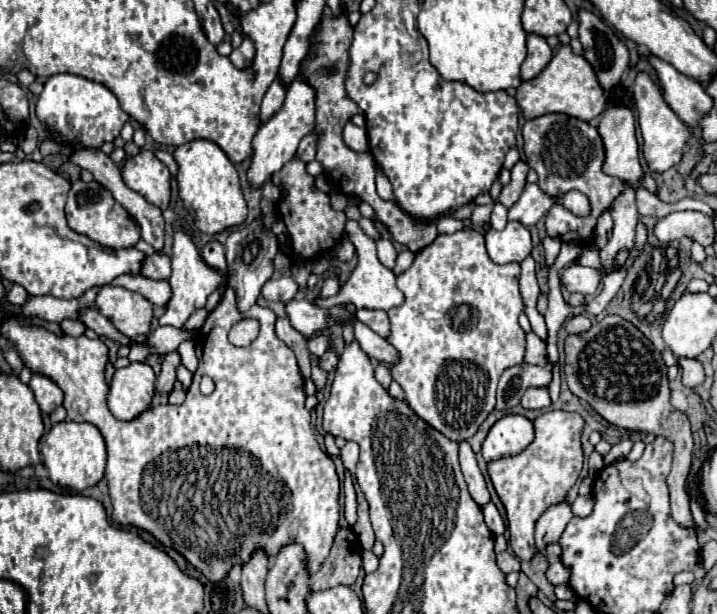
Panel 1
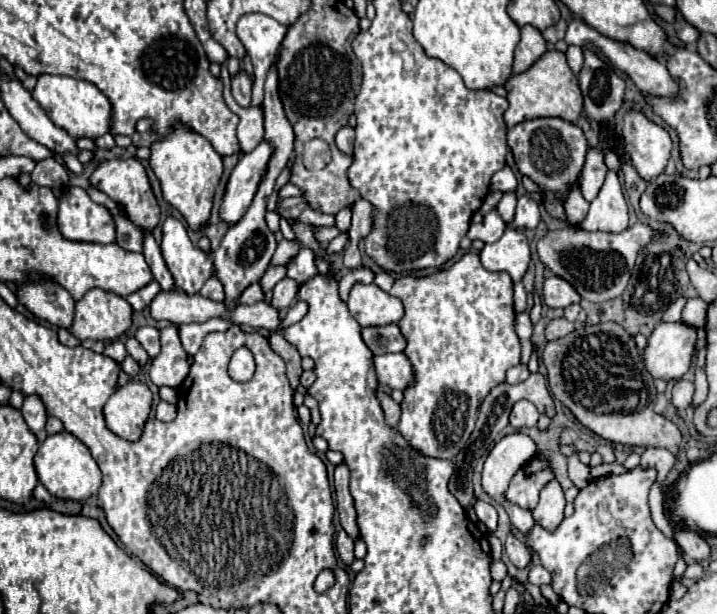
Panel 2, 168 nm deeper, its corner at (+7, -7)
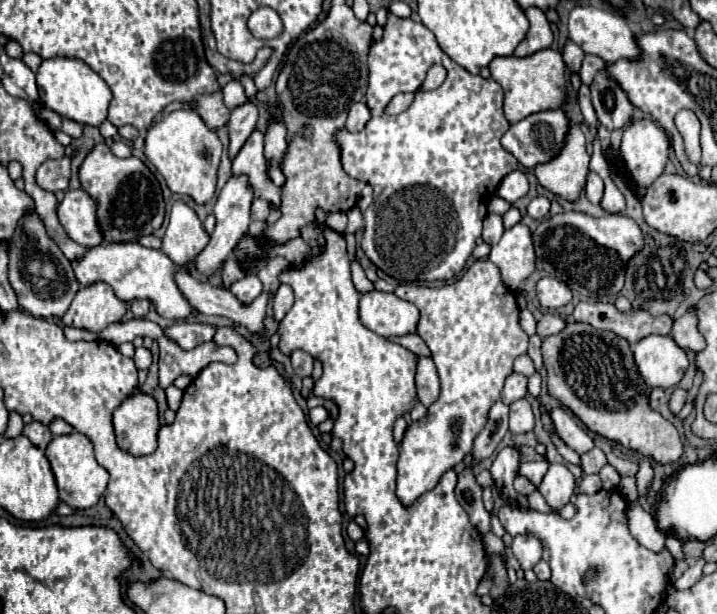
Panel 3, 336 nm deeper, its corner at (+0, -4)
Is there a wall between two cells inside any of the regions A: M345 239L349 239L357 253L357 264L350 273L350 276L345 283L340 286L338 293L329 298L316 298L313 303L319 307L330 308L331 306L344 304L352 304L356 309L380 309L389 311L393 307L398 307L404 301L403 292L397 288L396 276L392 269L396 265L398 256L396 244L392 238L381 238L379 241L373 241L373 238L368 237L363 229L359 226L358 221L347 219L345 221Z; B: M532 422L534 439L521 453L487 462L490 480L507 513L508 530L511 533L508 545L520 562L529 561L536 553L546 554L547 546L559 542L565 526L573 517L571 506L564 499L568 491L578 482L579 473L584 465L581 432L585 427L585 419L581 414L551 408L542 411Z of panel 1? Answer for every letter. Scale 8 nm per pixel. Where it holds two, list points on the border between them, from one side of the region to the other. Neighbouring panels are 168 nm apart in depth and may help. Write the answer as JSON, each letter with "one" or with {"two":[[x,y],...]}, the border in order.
{"A":{"two":[[376,242],[376,255],[391,270]]},"B":{"two":[[563,501],[550,505],[537,518],[533,532],[535,550],[537,552]]}}

